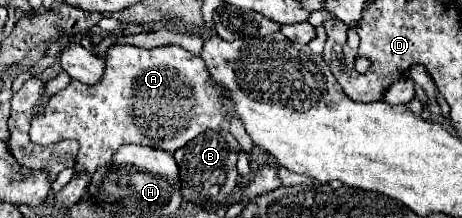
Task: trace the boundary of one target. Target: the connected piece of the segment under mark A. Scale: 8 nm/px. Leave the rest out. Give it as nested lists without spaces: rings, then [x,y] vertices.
[[[118,44],[114,48],[108,48],[106,52],[106,72],[102,80],[94,86],[84,86],[82,82],[72,80],[62,92],[54,94],[46,110],[32,120],[30,138],[32,142],[42,146],[60,142],[64,138],[78,140],[80,152],[74,170],[76,172],[86,170],[90,174],[94,174],[100,166],[108,166],[108,162],[112,162],[112,156],[124,144],[144,144],[150,148],[176,152],[178,148],[186,146],[190,140],[194,140],[198,134],[206,130],[228,130],[238,140],[240,150],[250,154],[252,140],[244,132],[244,126],[236,120],[228,122],[224,118],[224,112],[220,112],[218,98],[222,92],[224,90],[210,80],[204,62],[180,46],[162,46],[162,48],[146,50],[138,46]]]

